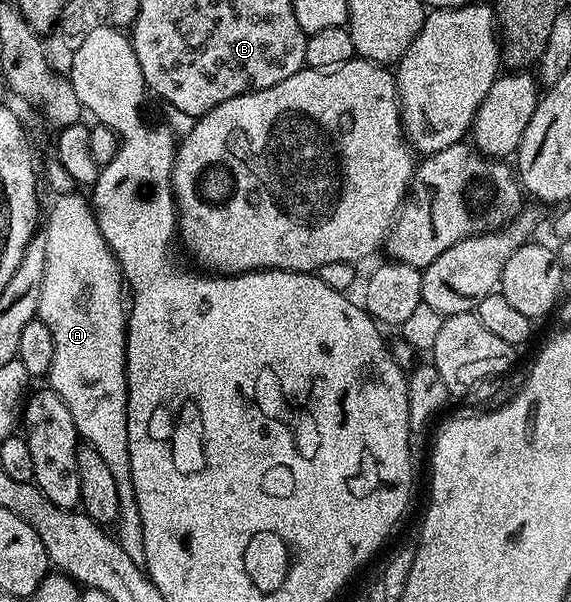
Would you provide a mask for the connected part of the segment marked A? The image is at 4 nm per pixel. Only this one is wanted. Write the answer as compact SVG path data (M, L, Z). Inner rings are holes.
M79 192L61 194L54 200L56 202L52 204L51 211L48 214L46 211L45 214L45 226L47 222L47 231L45 231L45 280L41 284L41 304L39 305L39 313L37 315L45 324L45 328L49 328L49 333L53 336L53 364L49 368L46 381L49 383L50 389L55 390L57 396L61 396L61 400L65 400L65 404L69 408L69 416L73 416L73 424L77 428L80 439L86 445L92 446L105 459L105 464L109 464L109 473L113 476L113 481L117 483L117 496L119 497L119 521L114 527L113 537L119 542L122 551L126 551L126 555L135 564L143 568L145 567L145 532L141 524L139 505L135 499L133 476L131 475L131 465L129 464L129 432L127 431L127 315L129 310L125 302L123 306L125 283L119 268L119 261L115 258L115 253L109 248L105 236L101 236L101 228L97 224L95 212L91 208L90 201L84 195L82 198Z

